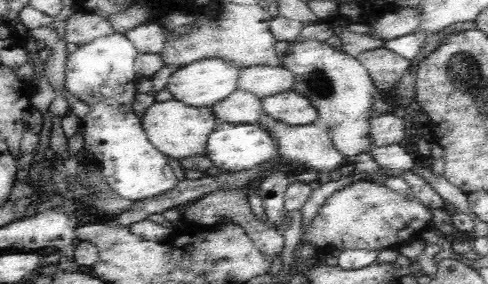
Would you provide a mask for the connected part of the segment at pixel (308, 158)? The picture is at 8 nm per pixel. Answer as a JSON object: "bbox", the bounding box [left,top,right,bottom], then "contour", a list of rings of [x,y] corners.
{"bbox":[257,113,348,175],"contour":[[[264,113],[260,116],[257,123],[272,138],[277,147],[278,154],[286,157],[290,161],[299,161],[307,165],[312,171],[318,171],[323,175],[327,175],[331,171],[339,170],[348,161],[346,157],[340,155],[333,148],[329,129],[322,129],[313,124],[304,126],[285,125],[281,121],[272,119],[272,117]]]}

